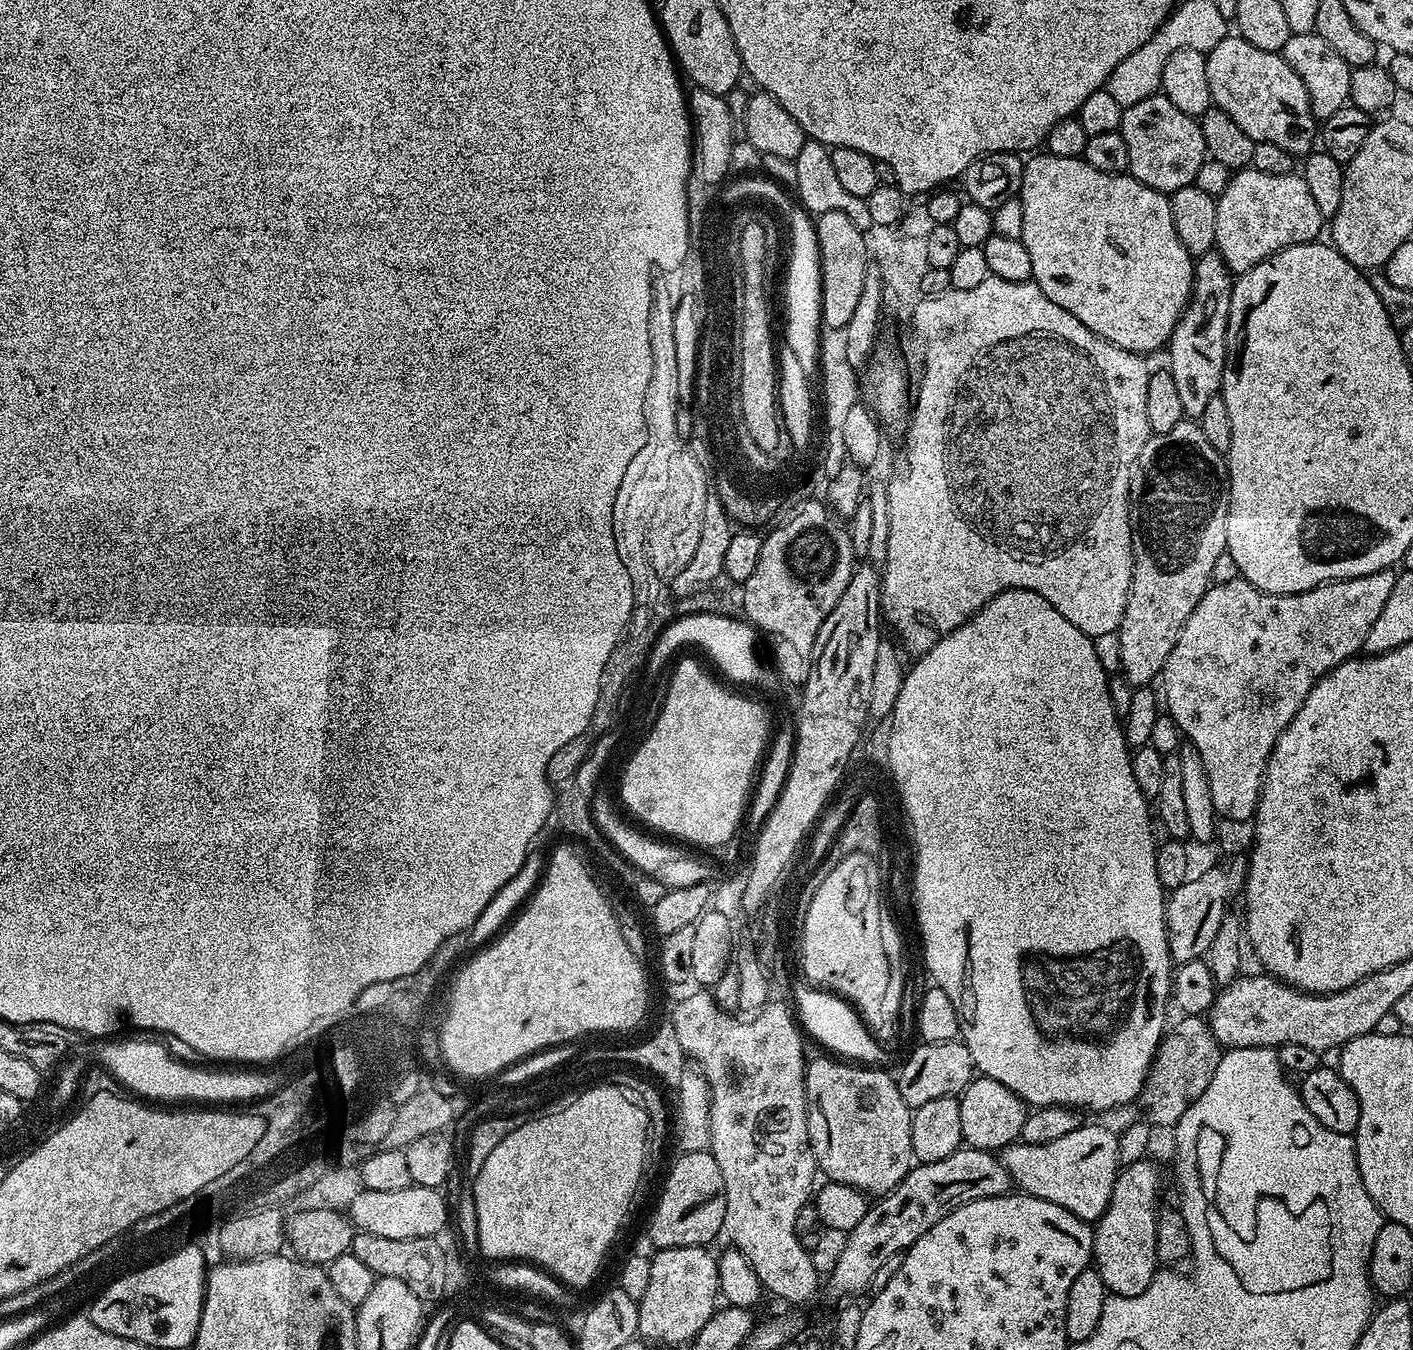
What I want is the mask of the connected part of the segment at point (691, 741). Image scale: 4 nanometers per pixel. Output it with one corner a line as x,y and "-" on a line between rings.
690,658
676,672
671,695
663,700
664,714
660,723
628,770
622,804
641,820
641,825
649,824
668,836
689,840
692,844
705,844
704,848
709,850
732,832
740,815
749,772
752,772
753,760
756,760
764,739
765,720
760,708
725,695
716,688
701,673
703,666
703,663

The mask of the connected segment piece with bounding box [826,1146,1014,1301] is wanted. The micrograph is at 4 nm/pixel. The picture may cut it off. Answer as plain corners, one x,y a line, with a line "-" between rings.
961,1146
945,1160
929,1164
917,1163
906,1174
906,1178
902,1178
900,1185
893,1192
887,1192
885,1196
879,1197
869,1207
862,1222
858,1222
858,1226
854,1226
854,1230
850,1230
843,1237
844,1245
841,1246
840,1253
836,1256
836,1265
833,1266
828,1280
826,1276
826,1288
828,1284
829,1294
836,1300
845,1299
844,1301
847,1301
849,1298
860,1298
856,1296
862,1295
864,1291
867,1293
871,1289
874,1274
878,1274
878,1269
888,1259
899,1252
907,1252
910,1246
914,1246
914,1242
918,1242
918,1238
922,1238
922,1234
926,1234
926,1230
930,1230
930,1226
938,1226
938,1222
942,1222
942,1218
946,1218
946,1214
958,1210
958,1206
962,1206
966,1202
1007,1196
1013,1191
1013,1188
1012,1179
1006,1170
1003,1159
999,1155
981,1148

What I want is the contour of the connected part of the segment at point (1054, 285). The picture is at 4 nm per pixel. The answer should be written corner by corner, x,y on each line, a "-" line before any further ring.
1041,154
1033,155
1024,160
1024,173
1022,174
1022,186
1018,199
1022,202
1022,234
1020,239
1030,253
1030,266
1032,267
1032,280
1057,306
1062,310
1070,310
1082,326
1086,326
1094,334
1098,334
1106,342
1118,346
1122,350
1149,354
1156,352
1167,345
1172,336
1174,326
1178,318
1184,313
1188,299
1192,296
1192,265
1194,258
1182,246
1182,238
1178,238
1178,230
1174,230
1174,214
1170,210
1170,199
1165,193
1154,190
1142,182
1138,182
1130,174
1115,176
1114,174
1102,174
1102,170
1094,170
1083,158
1058,158

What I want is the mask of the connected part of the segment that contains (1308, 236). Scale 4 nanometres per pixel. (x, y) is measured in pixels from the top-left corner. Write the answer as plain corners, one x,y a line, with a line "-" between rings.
1241,168
1229,179
1226,190
1216,197
1218,230
1215,249
1233,274
1258,266
1275,252
1317,239
1322,217
1300,174
1262,174
1262,170

